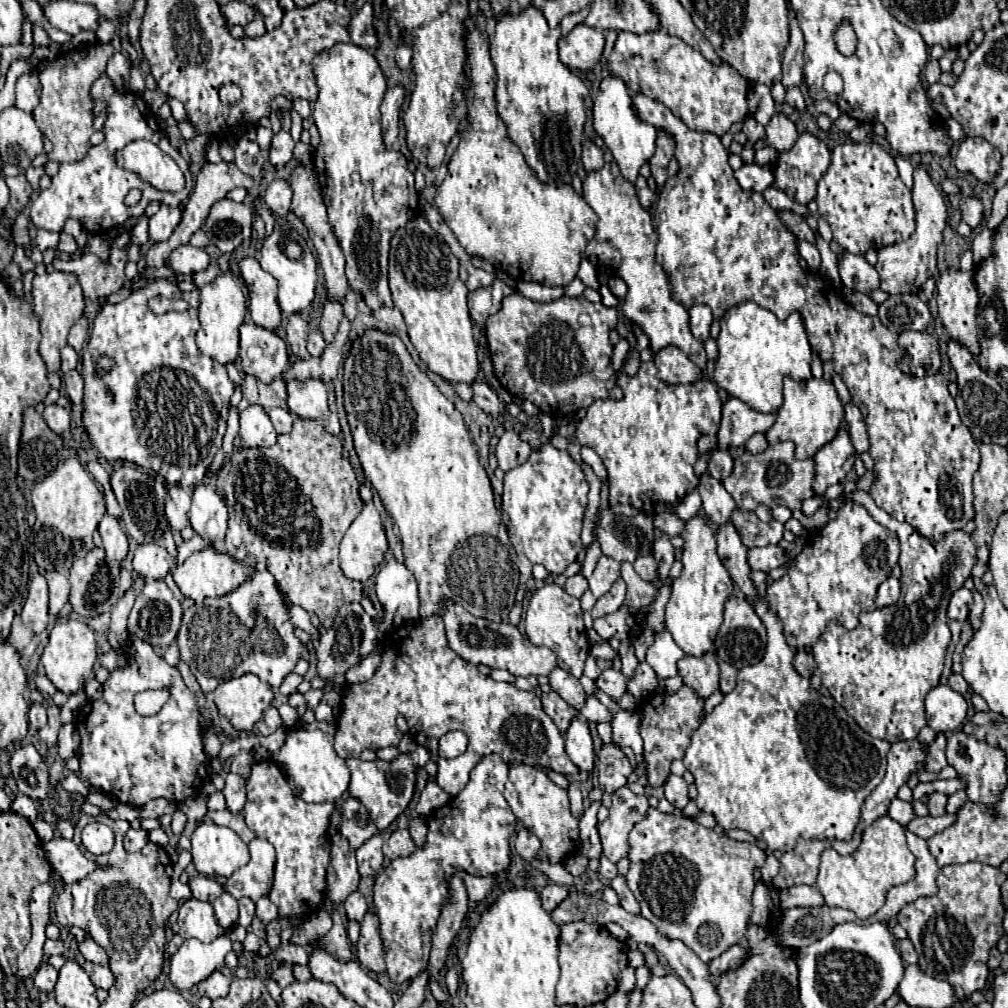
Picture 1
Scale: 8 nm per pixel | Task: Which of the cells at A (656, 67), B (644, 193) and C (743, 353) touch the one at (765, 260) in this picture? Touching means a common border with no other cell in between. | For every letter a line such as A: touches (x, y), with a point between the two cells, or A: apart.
A: touches (675, 115)
B: touches (656, 199)
C: touches (776, 316)

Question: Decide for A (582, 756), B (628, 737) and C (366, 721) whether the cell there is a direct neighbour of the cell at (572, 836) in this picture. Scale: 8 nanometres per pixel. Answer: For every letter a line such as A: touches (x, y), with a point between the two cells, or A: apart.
A: apart
B: apart
C: touches (528, 764)

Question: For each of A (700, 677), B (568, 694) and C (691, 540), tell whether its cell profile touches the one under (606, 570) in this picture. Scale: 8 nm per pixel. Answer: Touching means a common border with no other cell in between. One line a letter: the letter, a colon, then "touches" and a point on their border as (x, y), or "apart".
A: apart
B: apart
C: apart

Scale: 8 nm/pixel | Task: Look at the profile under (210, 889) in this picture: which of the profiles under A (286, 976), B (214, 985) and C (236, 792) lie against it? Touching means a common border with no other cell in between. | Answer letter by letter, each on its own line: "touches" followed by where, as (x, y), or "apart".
A: apart
B: apart
C: apart

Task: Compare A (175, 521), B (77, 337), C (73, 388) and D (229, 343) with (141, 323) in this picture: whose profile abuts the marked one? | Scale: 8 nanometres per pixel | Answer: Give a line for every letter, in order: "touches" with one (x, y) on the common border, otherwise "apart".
A: touches (180, 486)
B: touches (87, 342)
C: touches (82, 386)
D: touches (197, 332)

